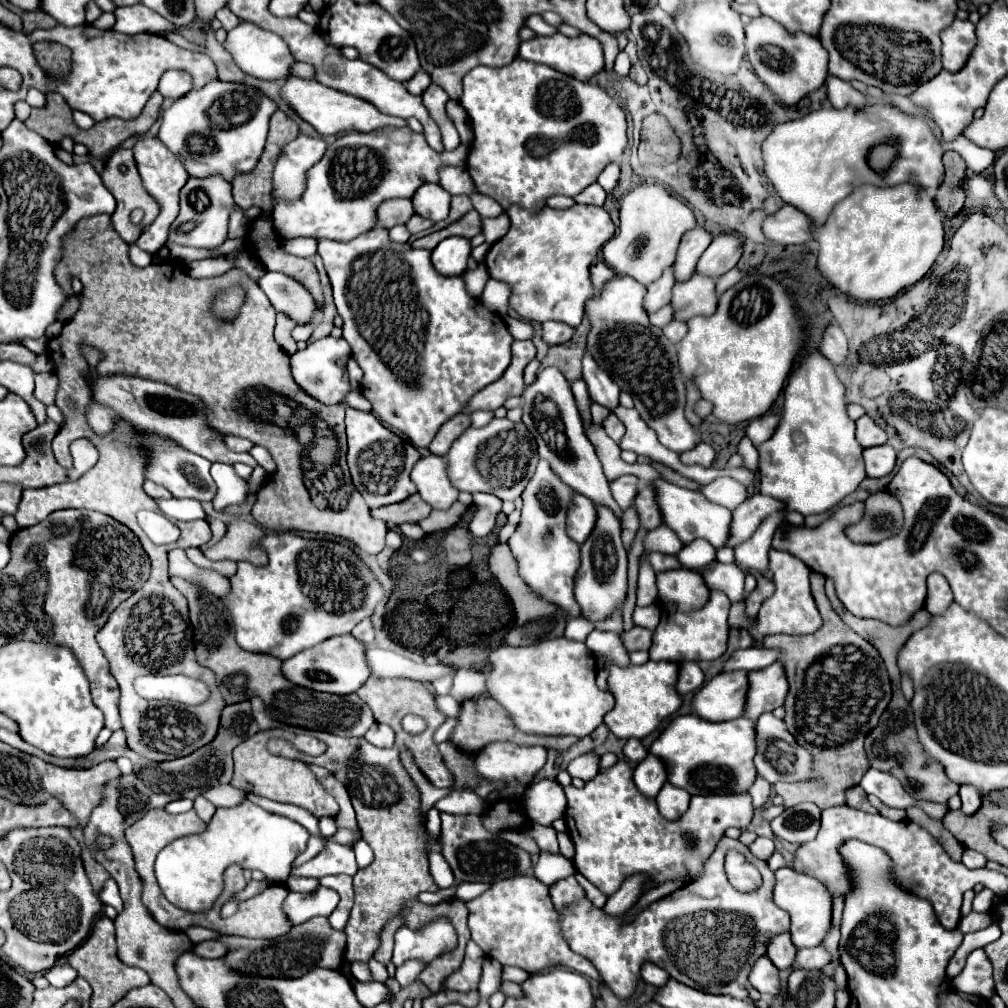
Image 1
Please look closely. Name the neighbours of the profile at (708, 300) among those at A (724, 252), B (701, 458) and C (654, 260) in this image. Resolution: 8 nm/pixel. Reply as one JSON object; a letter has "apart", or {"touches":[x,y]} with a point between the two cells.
{"A":{"touches":[705,274]},"B":"apart","C":"apart"}

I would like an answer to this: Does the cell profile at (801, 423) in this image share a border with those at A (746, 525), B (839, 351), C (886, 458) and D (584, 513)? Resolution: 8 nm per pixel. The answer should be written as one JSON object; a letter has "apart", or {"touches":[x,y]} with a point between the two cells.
{"A":{"touches":[771,497]},"B":{"touches":[827,358]},"C":{"touches":[864,463]},"D":"apart"}

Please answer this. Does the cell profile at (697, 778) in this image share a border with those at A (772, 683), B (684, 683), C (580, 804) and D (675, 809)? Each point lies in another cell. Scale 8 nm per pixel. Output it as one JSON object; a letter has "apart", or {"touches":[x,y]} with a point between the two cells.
{"A":{"touches":[750,718]},"B":"apart","C":{"touches":[719,794]},"D":{"touches":[679,787]}}

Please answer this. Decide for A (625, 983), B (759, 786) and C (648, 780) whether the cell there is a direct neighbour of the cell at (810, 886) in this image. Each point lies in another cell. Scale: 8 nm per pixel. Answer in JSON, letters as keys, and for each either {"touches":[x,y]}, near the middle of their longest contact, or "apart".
{"A":{"touches":[779,906]},"B":"apart","C":"apart"}

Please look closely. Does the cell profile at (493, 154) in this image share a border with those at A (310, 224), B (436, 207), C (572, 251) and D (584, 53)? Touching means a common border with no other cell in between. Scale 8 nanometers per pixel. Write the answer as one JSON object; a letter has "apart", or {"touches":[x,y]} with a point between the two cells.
{"A":{"touches":[467,155]},"B":"apart","C":{"touches":[525,207]},"D":{"touches":[553,69]}}

